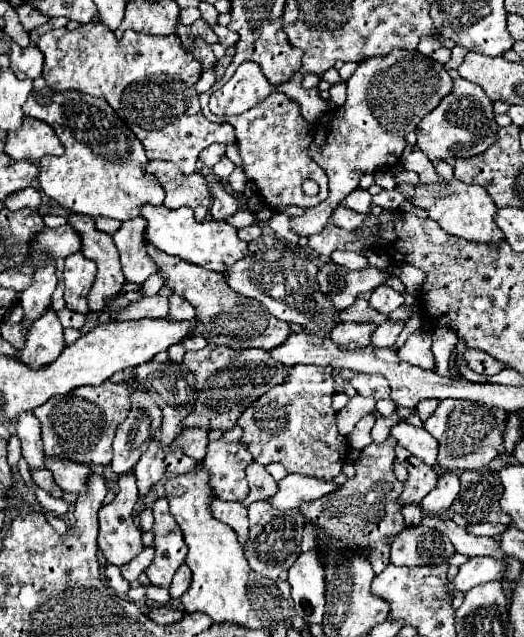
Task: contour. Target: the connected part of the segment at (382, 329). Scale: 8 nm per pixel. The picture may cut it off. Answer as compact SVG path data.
M384 322L376 328L374 336L372 336L372 346L376 348L392 348L398 334L404 330L406 322Z

